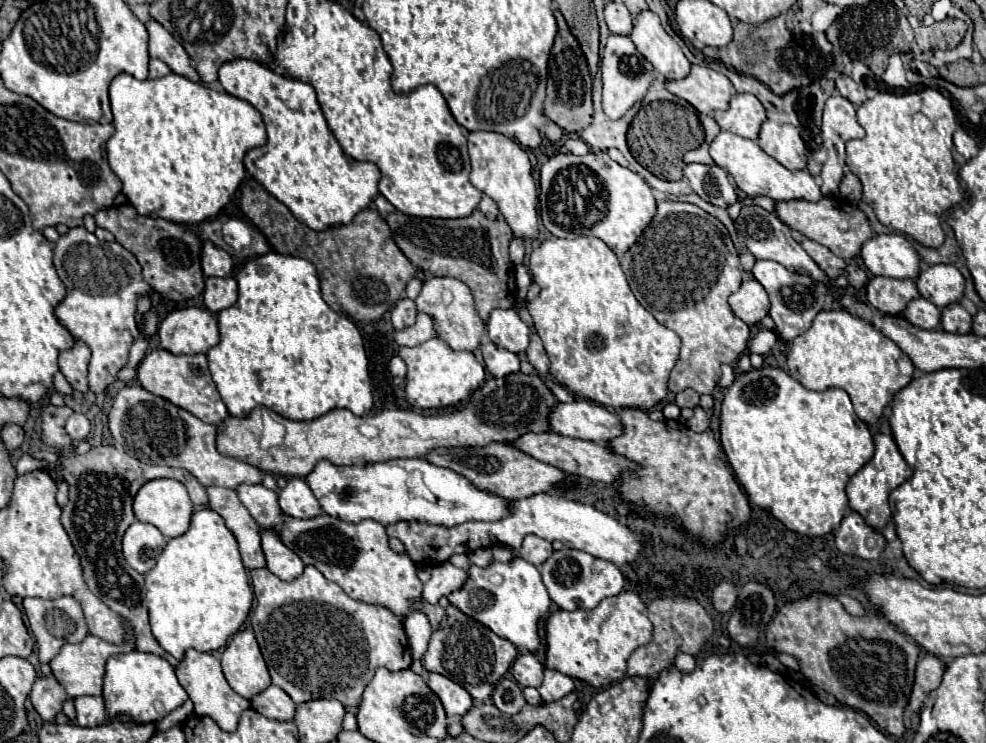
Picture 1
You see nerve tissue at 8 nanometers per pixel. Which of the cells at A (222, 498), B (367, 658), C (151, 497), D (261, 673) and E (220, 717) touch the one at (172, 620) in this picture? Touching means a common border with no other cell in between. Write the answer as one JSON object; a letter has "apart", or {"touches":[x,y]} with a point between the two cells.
{"A":{"touches":[232,534]},"B":{"touches":[253,595]},"C":{"touches":[186,529]},"D":{"touches":[229,639]},"E":{"touches":[195,649]}}

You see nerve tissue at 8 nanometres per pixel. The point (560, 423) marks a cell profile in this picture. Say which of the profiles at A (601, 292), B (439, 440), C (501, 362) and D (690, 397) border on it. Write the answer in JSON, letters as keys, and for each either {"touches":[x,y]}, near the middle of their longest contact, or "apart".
{"A":{"touches":[595,402]},"B":{"touches":[548,415]},"C":"apart","D":"apart"}

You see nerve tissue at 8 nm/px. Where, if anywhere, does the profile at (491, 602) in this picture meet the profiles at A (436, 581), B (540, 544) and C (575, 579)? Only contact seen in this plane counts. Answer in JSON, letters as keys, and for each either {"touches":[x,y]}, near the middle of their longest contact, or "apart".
{"A":{"touches":[460,587]},"B":{"touches":[527,561]},"C":{"touches":[545,586]}}

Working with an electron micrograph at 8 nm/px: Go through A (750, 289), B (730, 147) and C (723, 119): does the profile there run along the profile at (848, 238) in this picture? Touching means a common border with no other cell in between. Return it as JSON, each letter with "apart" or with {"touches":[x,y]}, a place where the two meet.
{"A":"apart","B":{"touches":[800,199]},"C":"apart"}

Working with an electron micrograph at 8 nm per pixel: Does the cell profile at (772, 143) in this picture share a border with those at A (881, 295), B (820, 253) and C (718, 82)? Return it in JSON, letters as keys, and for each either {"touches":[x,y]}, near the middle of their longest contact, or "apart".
{"A":"apart","B":"apart","C":"apart"}

